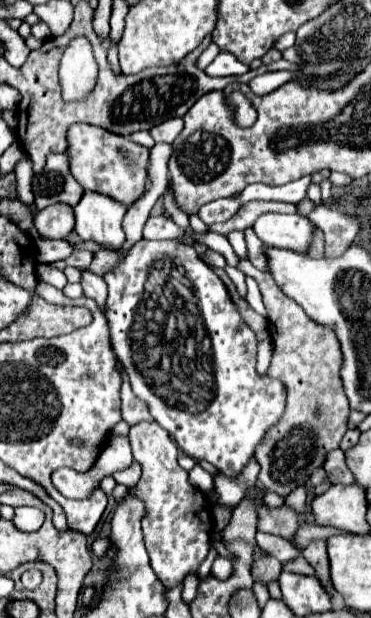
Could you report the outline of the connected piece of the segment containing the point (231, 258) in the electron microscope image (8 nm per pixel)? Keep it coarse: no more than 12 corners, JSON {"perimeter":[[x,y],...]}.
{"perimeter":[[185,232],[196,242],[222,254],[229,266],[237,267],[239,257],[226,236],[211,232]]}

